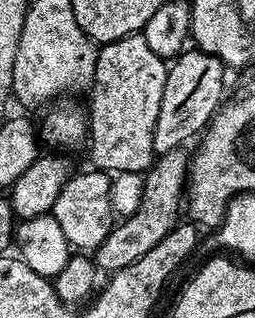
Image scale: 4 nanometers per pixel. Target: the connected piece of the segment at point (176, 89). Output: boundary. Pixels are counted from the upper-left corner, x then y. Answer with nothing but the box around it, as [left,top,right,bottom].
[152,49,228,156]

